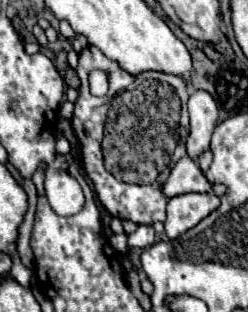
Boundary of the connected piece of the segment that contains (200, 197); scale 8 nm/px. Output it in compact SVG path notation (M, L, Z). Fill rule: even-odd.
M212 192L206 194L184 194L168 200L168 218L164 222L166 236L176 240L190 228L194 228L200 220L204 220L212 210L220 206L220 198Z

